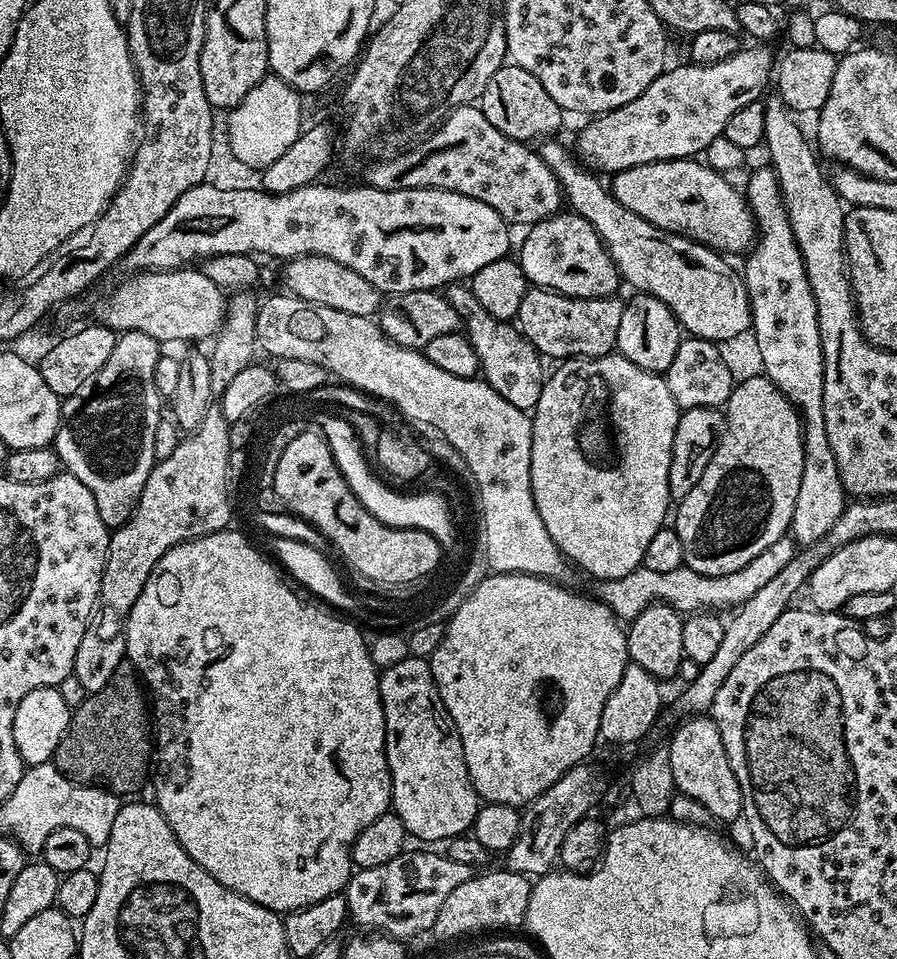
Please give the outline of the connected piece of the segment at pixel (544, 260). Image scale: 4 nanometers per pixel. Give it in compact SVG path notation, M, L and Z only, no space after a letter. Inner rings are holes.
M564 210L554 216L547 216L527 229L528 260L526 259L526 275L529 285L537 288L551 288L553 292L561 292L563 296L598 298L612 296L615 288L622 284L621 274L605 248L604 242L595 232L590 222L572 210Z

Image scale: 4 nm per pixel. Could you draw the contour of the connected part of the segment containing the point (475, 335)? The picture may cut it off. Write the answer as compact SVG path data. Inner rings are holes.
M472 291L468 294L468 312L462 318L465 335L478 354L483 379L511 405L527 412L533 411L541 396L544 381L544 362L537 349L511 321L496 319L482 309Z

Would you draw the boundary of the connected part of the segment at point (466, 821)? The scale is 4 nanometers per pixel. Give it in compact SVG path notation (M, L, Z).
M409 655L395 666L380 672L380 697L384 707L384 733L386 758L392 779L391 811L402 818L409 837L420 840L447 842L455 836L463 836L476 823L482 801L477 796L466 770L466 758L462 754L462 742L458 730L438 694L438 686L432 677L432 666L427 659Z

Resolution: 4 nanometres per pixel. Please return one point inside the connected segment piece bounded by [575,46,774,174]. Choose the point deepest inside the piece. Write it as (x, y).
(683, 110)

